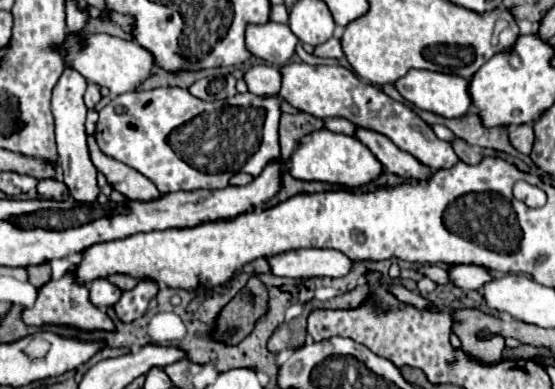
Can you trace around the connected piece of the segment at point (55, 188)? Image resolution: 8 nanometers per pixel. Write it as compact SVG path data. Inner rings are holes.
M44 178L38 182L38 194L42 198L52 198L52 200L64 200L68 198L68 188L64 186L64 182L52 180L52 178Z

